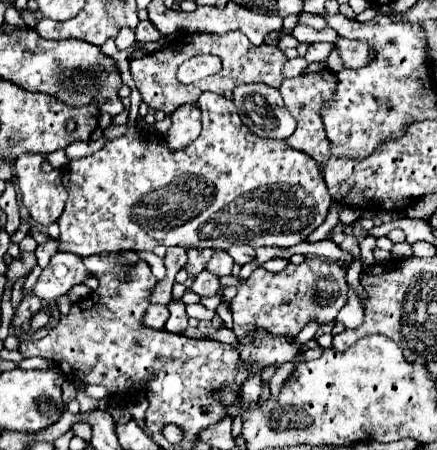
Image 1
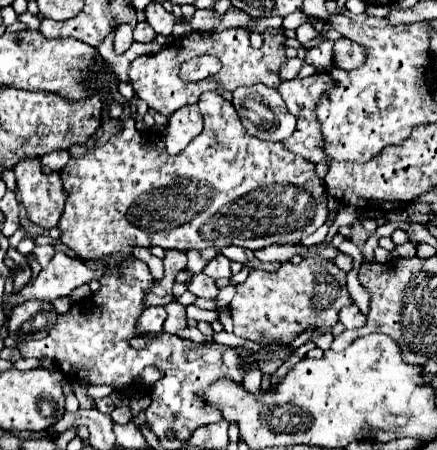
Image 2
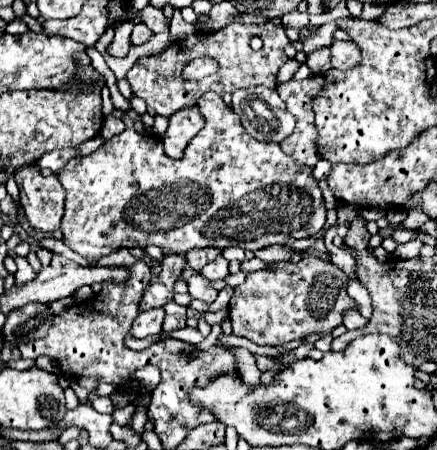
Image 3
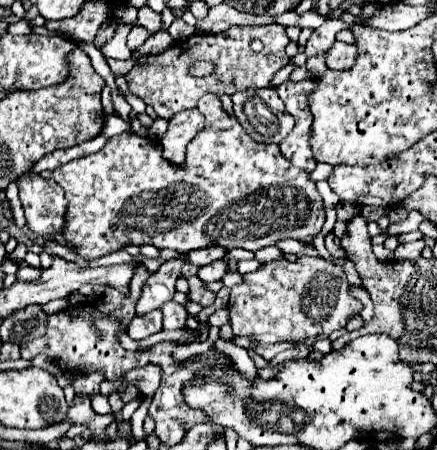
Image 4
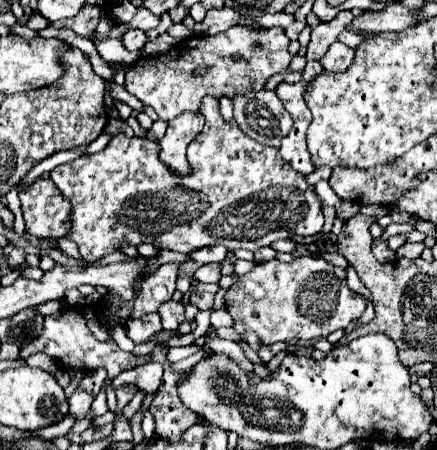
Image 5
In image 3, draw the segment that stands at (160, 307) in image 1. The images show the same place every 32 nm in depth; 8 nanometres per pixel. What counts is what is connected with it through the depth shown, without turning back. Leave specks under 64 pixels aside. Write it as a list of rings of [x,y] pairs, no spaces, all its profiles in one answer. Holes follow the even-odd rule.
[[[150,308],[146,312],[140,312],[140,316],[136,318],[136,324],[132,328],[132,336],[134,338],[146,338],[152,334],[160,334],[164,316],[166,314],[162,308]]]

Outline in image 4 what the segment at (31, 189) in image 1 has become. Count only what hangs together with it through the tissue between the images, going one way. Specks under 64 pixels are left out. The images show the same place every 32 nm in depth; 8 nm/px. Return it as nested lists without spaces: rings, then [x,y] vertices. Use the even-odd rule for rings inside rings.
[[[30,170],[18,176],[16,184],[20,188],[20,200],[28,228],[42,236],[62,232],[66,198],[60,184],[54,178],[42,178]]]

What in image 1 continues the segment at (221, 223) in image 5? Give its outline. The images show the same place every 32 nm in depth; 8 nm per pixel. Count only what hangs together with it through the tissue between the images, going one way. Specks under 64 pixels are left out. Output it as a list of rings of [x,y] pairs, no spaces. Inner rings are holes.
[[[204,92],[198,100],[200,108],[202,108],[202,134],[186,148],[180,150],[170,150],[168,144],[164,142],[162,136],[156,136],[154,132],[138,132],[134,126],[120,138],[108,140],[96,154],[80,158],[80,160],[72,160],[68,162],[68,166],[62,172],[62,184],[66,186],[68,192],[68,200],[64,206],[62,216],[58,218],[58,226],[60,226],[60,250],[62,252],[72,252],[80,258],[84,256],[92,256],[92,254],[100,254],[100,252],[118,252],[118,250],[154,250],[156,246],[184,246],[184,248],[228,248],[228,246],[240,246],[240,244],[248,244],[248,246],[280,246],[280,248],[290,248],[298,242],[304,242],[326,218],[328,208],[330,208],[330,194],[328,194],[328,186],[326,182],[320,178],[318,172],[318,164],[312,156],[304,154],[302,150],[290,148],[284,140],[270,140],[270,138],[260,138],[254,132],[250,132],[248,126],[242,124],[236,106],[232,104],[232,100],[226,100],[220,94],[214,92]]]

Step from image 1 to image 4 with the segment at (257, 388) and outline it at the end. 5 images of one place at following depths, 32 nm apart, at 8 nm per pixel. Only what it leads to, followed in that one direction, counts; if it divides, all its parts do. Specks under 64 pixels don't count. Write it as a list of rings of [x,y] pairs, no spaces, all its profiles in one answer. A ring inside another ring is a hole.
[[[222,338],[216,340],[214,348],[222,350],[224,354],[228,354],[228,356],[232,358],[236,370],[238,370],[248,382],[250,382],[250,380],[252,380],[252,382],[258,380],[258,368],[256,368],[256,364],[254,364],[254,360],[250,358],[250,354],[248,354],[246,348],[240,348],[240,346],[236,346],[236,344],[232,344],[232,342],[226,342],[226,340],[222,340]]]

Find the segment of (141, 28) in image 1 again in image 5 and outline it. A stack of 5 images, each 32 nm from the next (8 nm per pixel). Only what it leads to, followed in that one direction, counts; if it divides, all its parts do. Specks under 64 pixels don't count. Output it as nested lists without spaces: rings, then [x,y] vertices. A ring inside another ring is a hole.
[[[134,28],[134,30],[128,30],[128,32],[124,34],[124,46],[126,46],[130,52],[138,52],[138,50],[144,46],[144,42],[146,42],[146,32],[144,32],[144,30]]]

